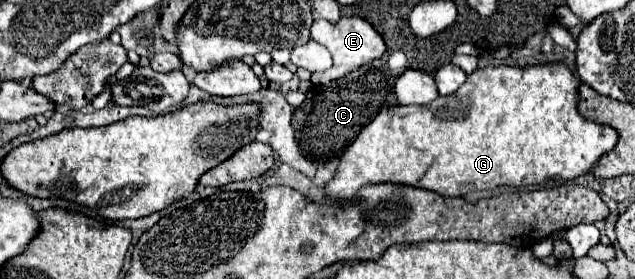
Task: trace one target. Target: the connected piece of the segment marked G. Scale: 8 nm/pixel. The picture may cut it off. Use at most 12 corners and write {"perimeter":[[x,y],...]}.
{"perimeter":[[565,63],[383,109],[325,193],[589,173],[619,135]]}

